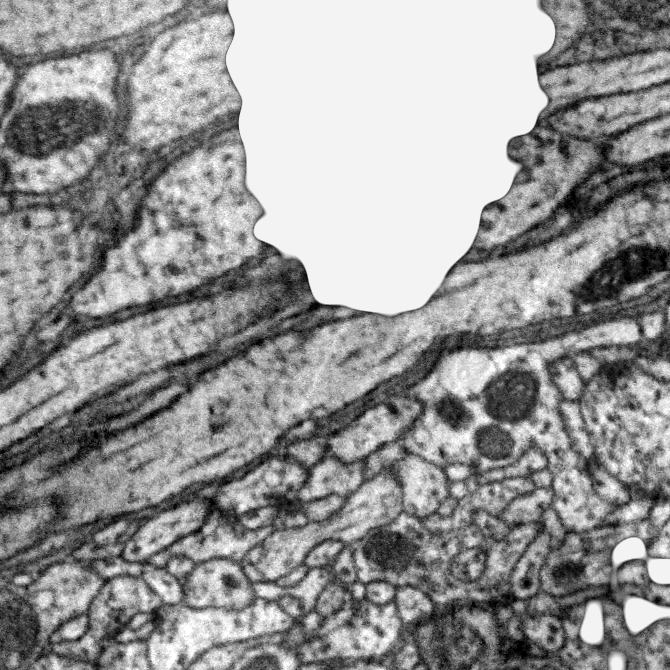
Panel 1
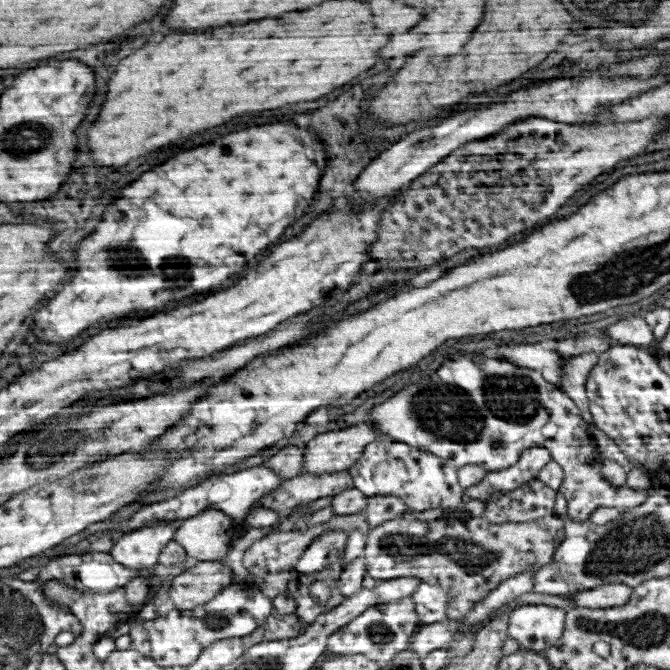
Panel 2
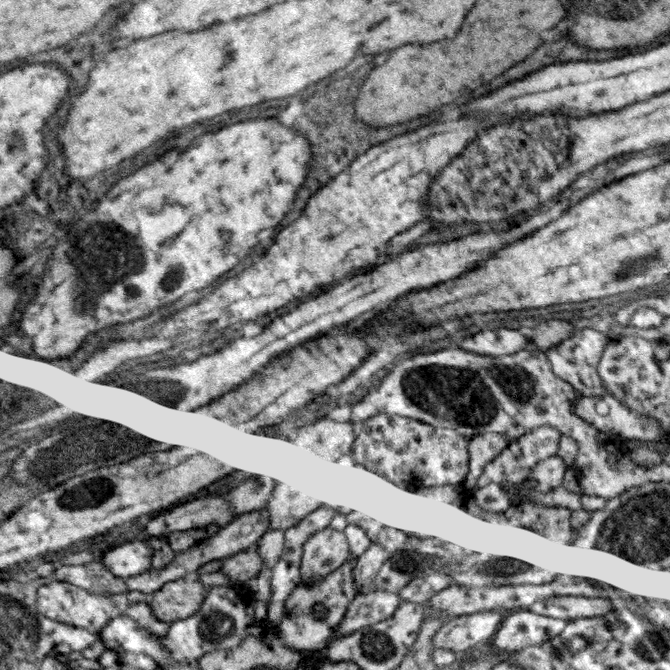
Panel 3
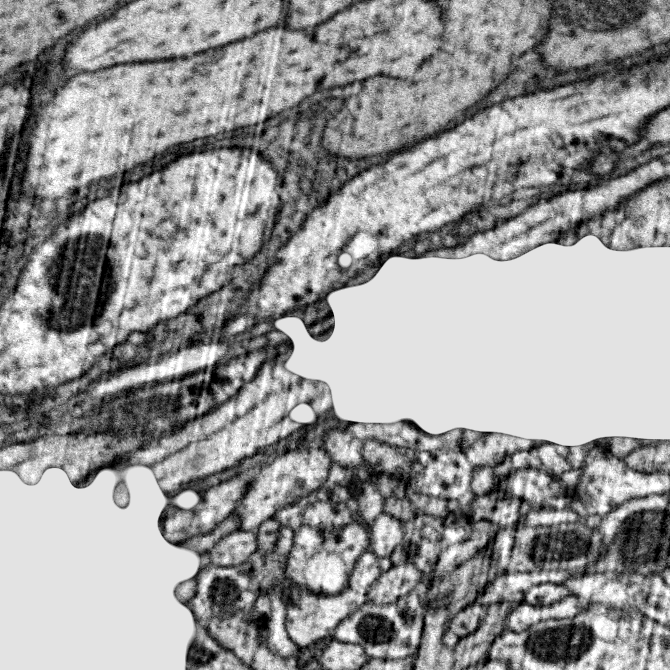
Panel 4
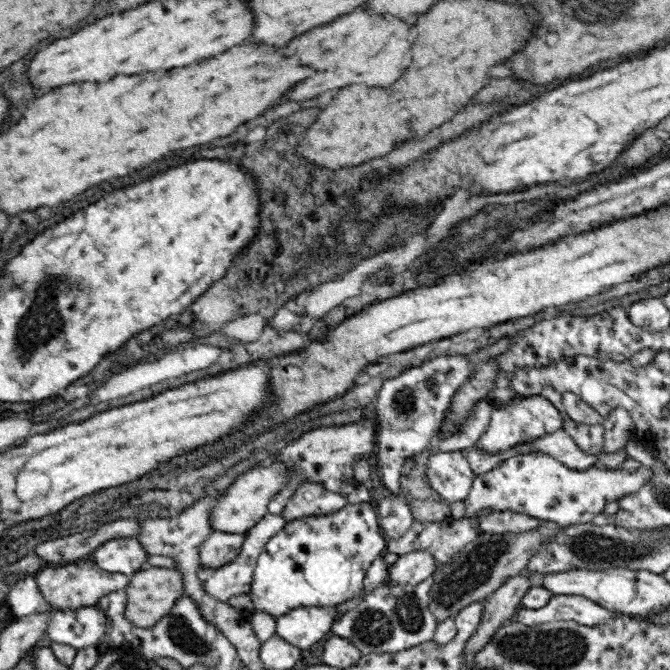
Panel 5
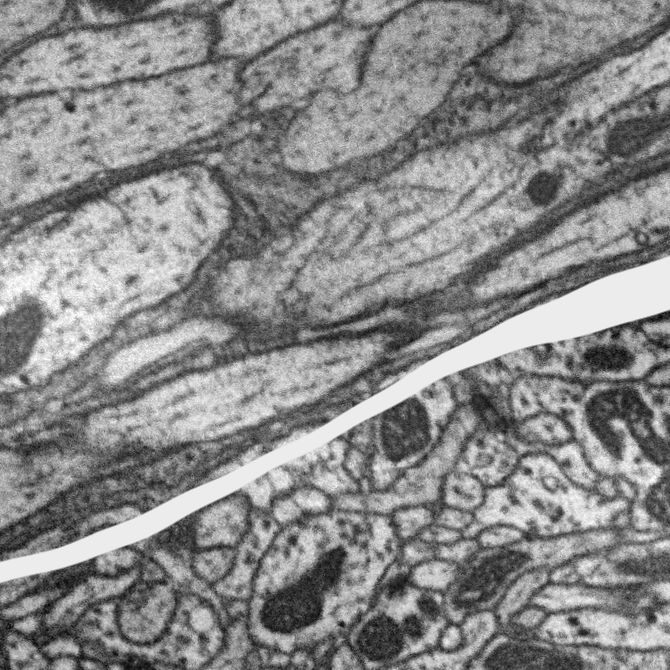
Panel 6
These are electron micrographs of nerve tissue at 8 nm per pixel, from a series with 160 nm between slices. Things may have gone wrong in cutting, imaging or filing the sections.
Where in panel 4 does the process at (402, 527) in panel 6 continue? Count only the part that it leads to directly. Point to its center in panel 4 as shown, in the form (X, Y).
(385, 533)

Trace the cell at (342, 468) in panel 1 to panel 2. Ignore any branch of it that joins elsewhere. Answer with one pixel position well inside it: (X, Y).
(291, 493)

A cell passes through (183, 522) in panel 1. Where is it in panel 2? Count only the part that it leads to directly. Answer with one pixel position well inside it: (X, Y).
(137, 549)

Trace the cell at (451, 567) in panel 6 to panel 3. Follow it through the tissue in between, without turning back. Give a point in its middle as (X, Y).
(365, 609)

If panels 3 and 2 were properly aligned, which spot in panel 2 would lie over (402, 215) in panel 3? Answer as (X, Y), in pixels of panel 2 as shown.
(397, 229)

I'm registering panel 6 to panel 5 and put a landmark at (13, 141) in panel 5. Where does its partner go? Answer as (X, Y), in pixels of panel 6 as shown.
(10, 134)

